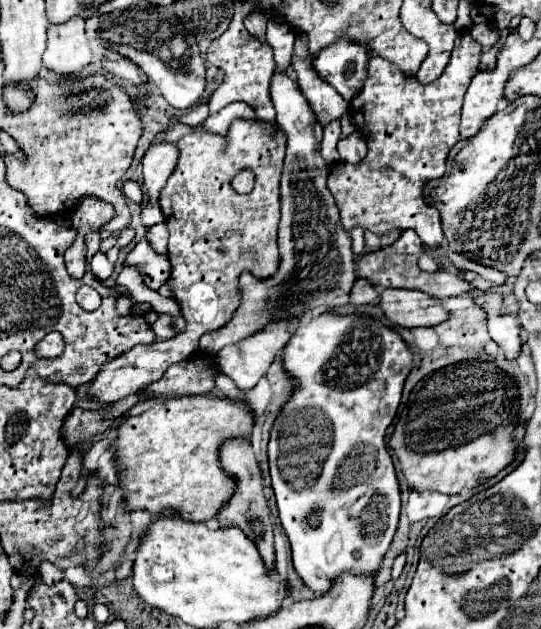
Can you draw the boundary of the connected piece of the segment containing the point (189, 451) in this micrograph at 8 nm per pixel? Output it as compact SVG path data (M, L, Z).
M210 394L174 398L164 404L154 404L150 410L138 416L128 416L118 426L118 440L114 452L114 458L118 458L120 464L120 486L126 488L124 498L128 510L144 508L152 514L172 510L192 522L206 522L214 518L236 490L236 480L220 466L220 446L236 438L250 440L252 426L254 414L246 402L234 402L230 398Z

